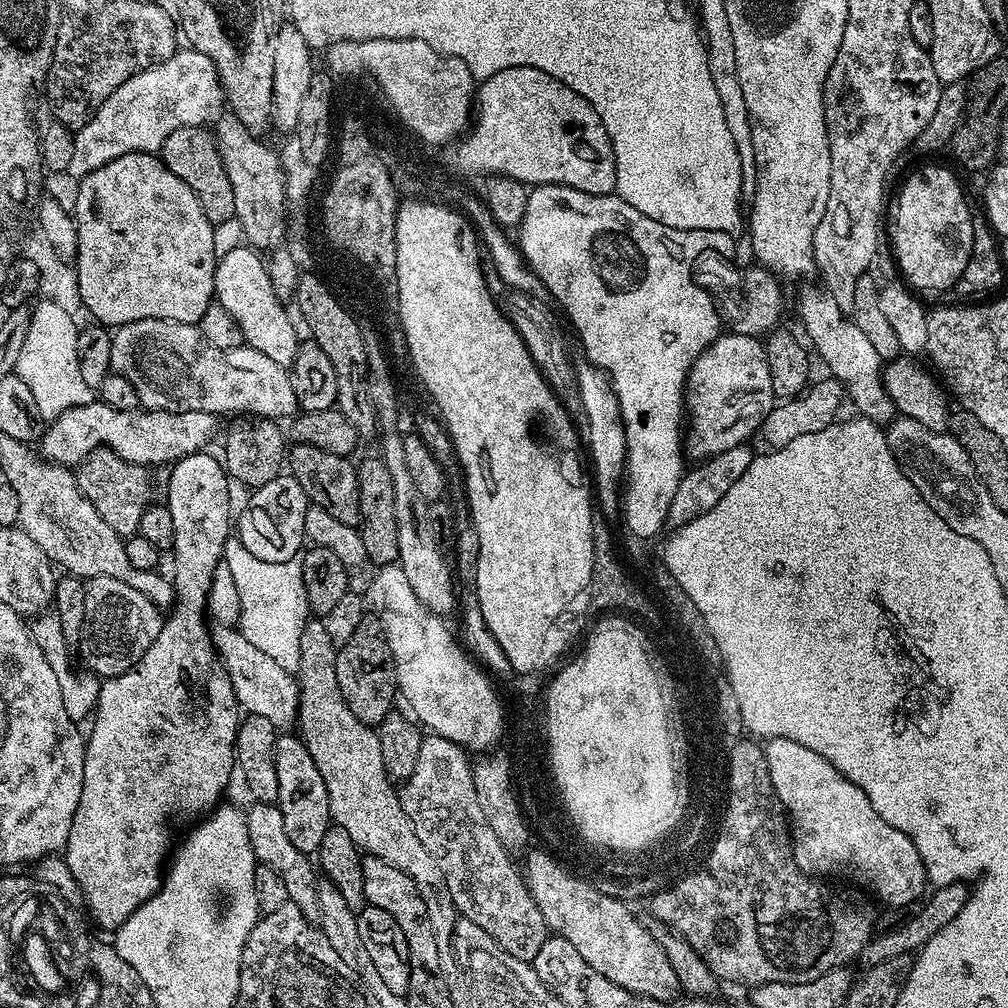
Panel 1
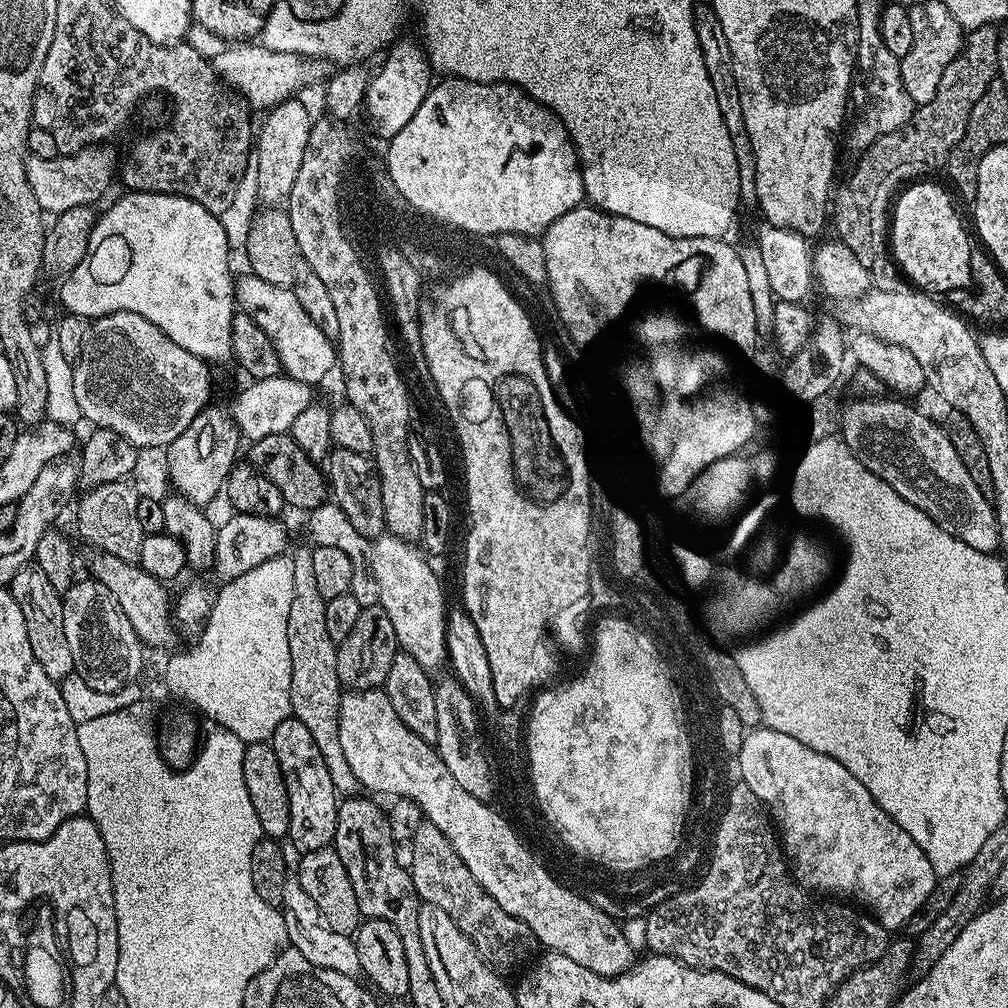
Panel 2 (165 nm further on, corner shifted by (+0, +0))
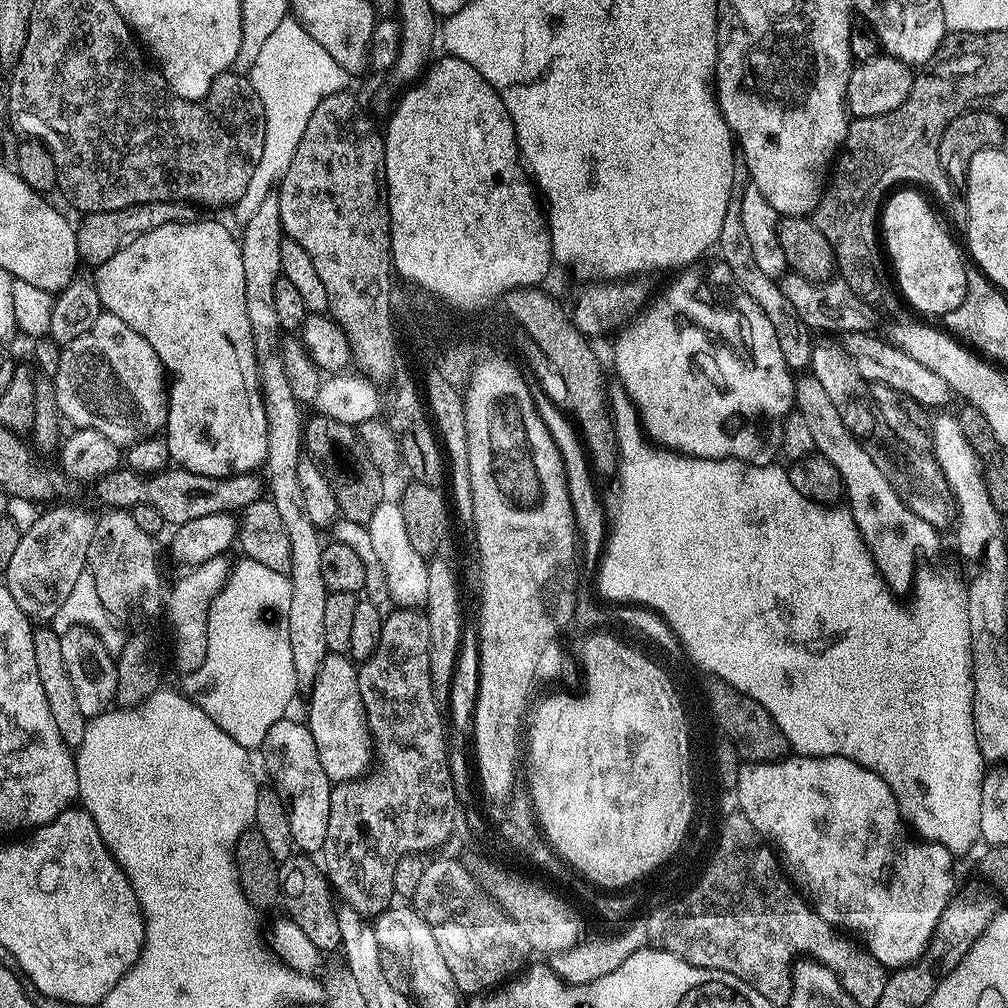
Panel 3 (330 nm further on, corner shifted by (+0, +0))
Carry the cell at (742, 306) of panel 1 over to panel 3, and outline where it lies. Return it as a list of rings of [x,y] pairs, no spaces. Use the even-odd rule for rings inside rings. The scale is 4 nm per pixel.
[[[871,331],[849,332],[843,337],[842,348],[852,360],[852,369],[869,385],[885,384],[898,390],[913,405],[925,410],[940,408],[950,397],[950,390],[943,378],[938,378],[934,370],[922,366],[922,362],[914,362],[910,354],[906,354],[887,339],[879,340]]]

